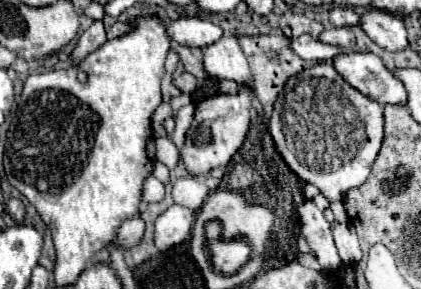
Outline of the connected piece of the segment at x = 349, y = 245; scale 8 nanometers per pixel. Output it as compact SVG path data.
M349 220L337 222L333 236L335 236L335 246L339 250L339 256L345 264L355 264L357 260L361 260L359 238L357 232L353 232L353 224L349 224Z

